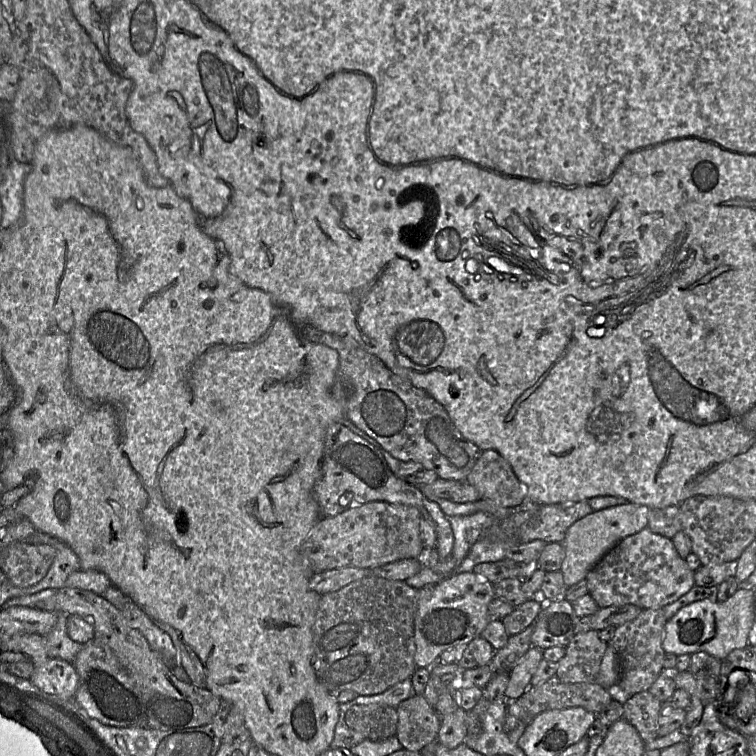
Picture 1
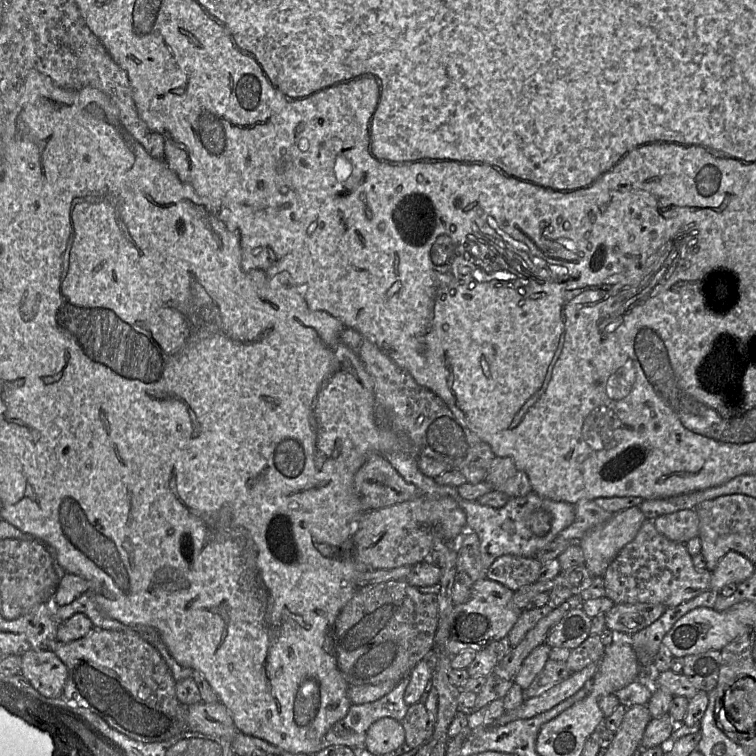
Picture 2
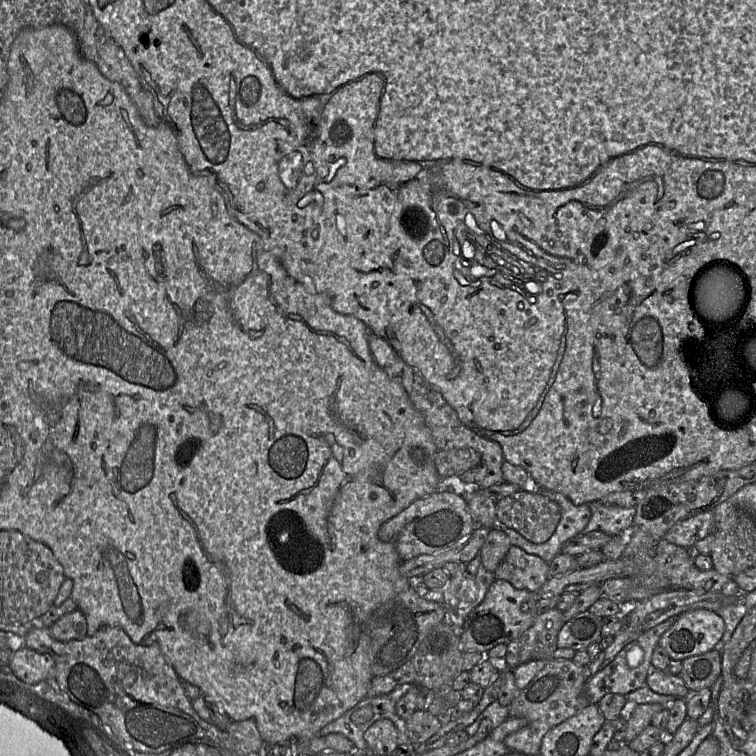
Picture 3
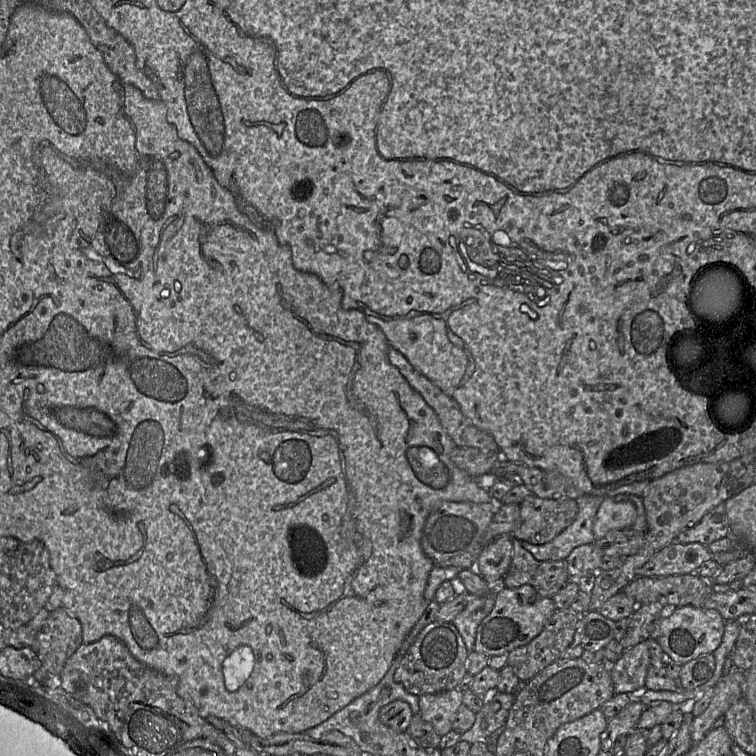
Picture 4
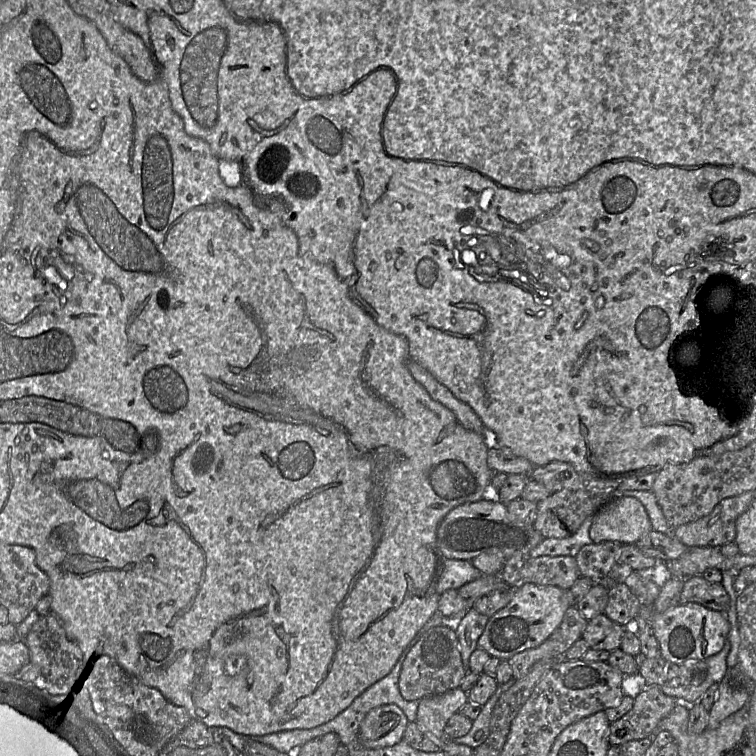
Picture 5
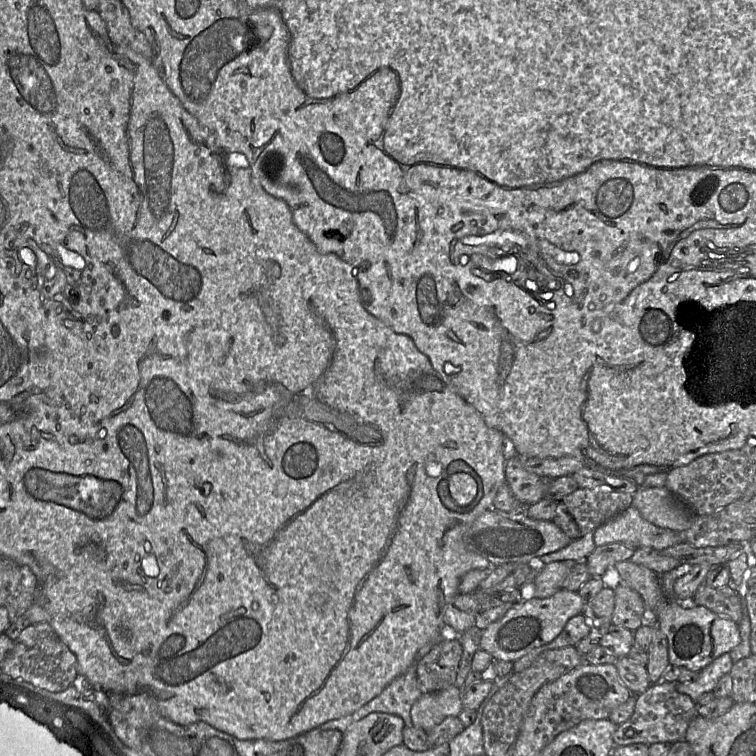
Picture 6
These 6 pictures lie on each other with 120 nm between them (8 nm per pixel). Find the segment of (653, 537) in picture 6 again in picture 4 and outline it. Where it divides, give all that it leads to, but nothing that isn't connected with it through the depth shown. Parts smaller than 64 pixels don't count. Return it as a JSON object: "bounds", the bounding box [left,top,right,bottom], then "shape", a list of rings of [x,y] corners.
{"bounds":[593,496,636,539],"shape":[[[607,496],[597,510],[593,533],[601,539],[613,530],[629,528],[636,520],[636,507],[628,501],[615,501]]]}

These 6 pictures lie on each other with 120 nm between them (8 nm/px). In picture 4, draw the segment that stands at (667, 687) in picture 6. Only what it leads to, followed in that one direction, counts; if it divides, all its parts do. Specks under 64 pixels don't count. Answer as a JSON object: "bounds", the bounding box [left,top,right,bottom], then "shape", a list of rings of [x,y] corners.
{"bounds":[601,700,647,752],"shape":[[[640,700],[632,701],[623,708],[616,716],[607,721],[606,729],[601,733],[601,750],[608,752],[616,739],[621,735],[629,735],[637,728],[638,721],[647,708]]]}

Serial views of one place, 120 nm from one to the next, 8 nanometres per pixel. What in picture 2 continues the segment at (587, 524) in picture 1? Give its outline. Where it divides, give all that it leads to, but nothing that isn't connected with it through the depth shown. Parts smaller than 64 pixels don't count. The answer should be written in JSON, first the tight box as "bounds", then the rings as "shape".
{"bounds":[578,506,646,576],"shape":[[[639,506],[612,515],[606,523],[590,530],[578,541],[583,550],[584,565],[593,576],[603,576],[621,549],[638,533],[646,516]]]}

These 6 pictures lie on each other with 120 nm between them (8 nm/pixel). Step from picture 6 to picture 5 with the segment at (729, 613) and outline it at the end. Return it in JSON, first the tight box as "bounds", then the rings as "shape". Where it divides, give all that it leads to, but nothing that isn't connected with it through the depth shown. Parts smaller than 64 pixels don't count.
{"bounds":[679,575,730,615],"shape":[[[695,575],[684,580],[679,604],[691,602],[725,615],[730,607],[730,596],[721,583],[713,583],[701,575]]]}

